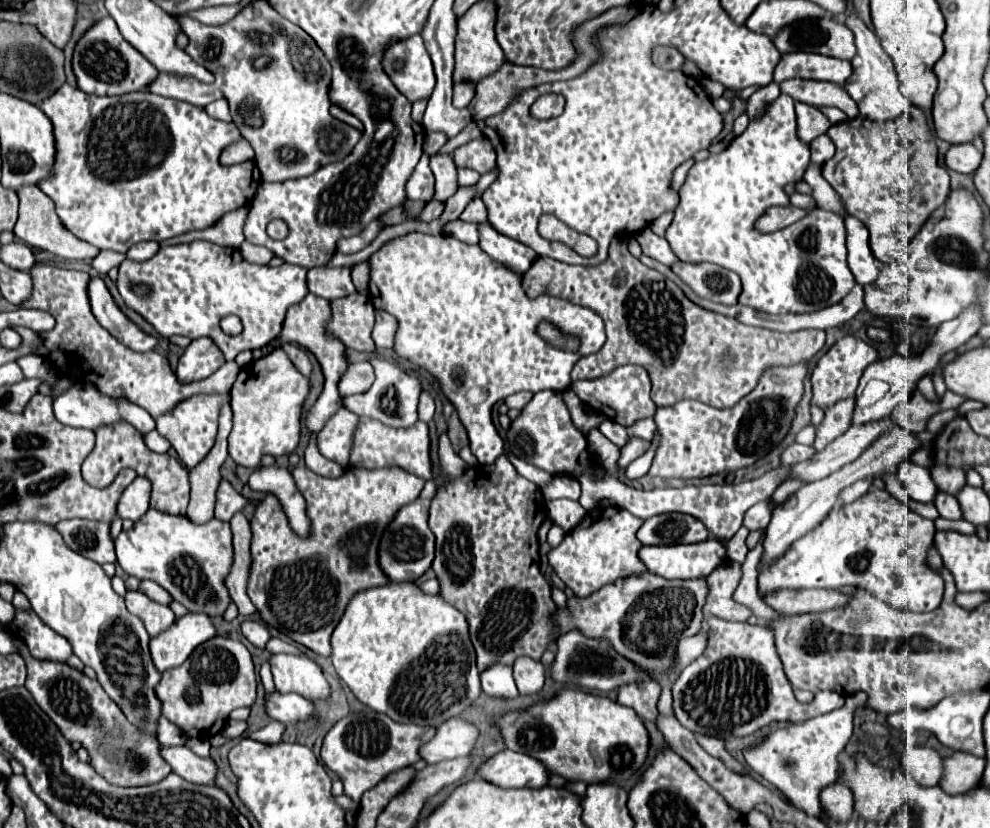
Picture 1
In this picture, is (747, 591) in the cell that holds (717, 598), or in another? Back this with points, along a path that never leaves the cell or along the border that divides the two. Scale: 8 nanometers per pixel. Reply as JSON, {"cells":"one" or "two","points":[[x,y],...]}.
{"cells":"two","points":[[742,564],[742,579],[733,597],[741,605],[748,606],[753,615]]}

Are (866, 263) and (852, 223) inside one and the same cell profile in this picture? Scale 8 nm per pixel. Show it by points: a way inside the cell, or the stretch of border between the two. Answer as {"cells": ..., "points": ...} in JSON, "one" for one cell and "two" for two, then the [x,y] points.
{"cells":"one","points":[[857,265]]}

